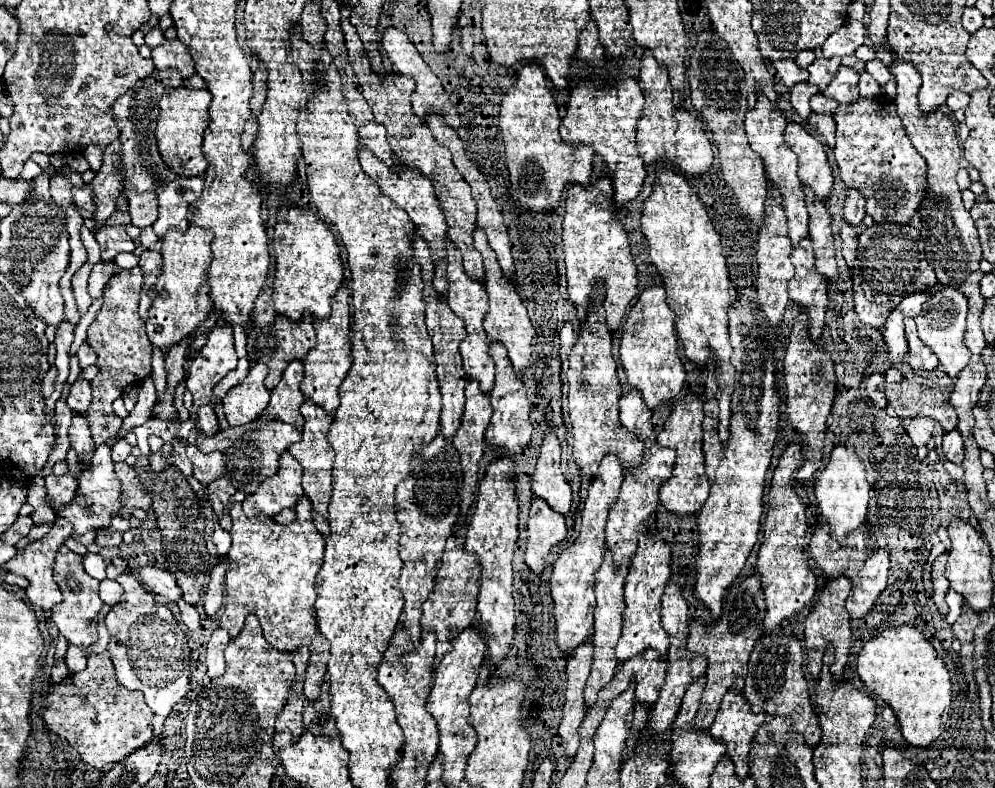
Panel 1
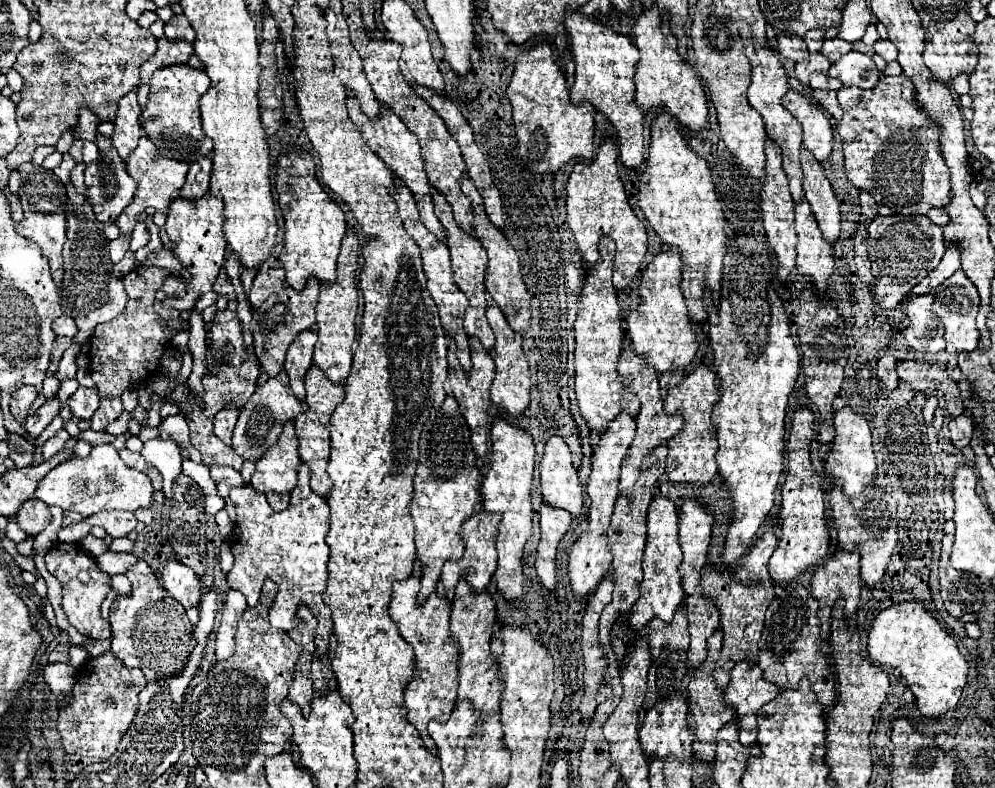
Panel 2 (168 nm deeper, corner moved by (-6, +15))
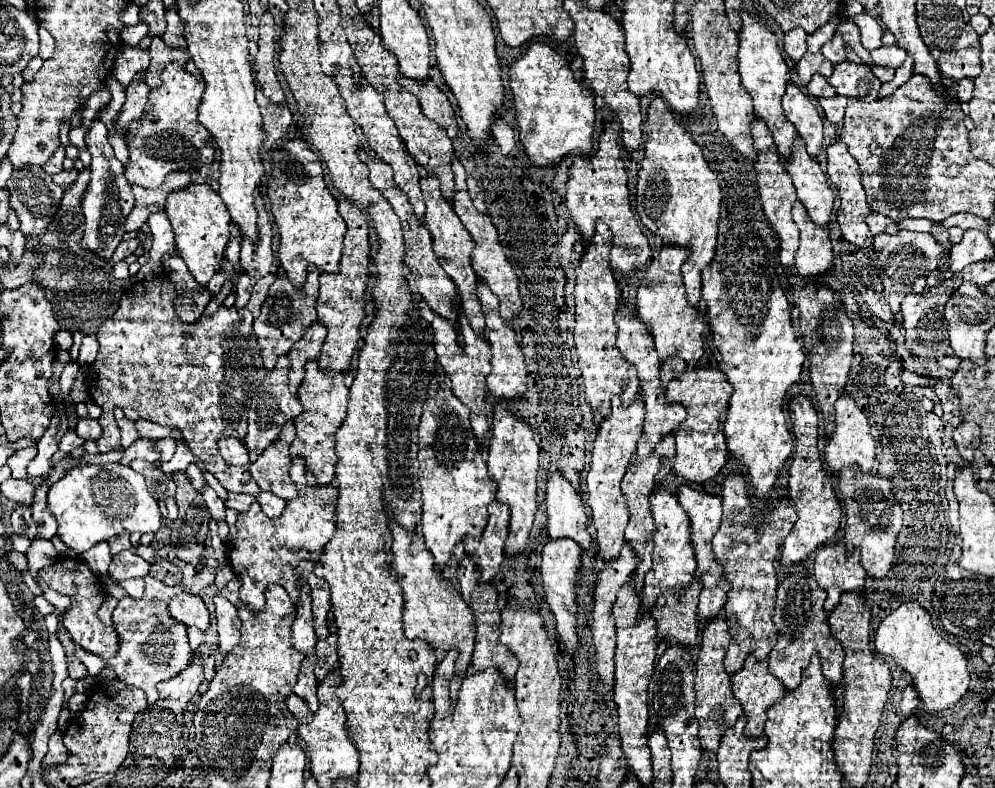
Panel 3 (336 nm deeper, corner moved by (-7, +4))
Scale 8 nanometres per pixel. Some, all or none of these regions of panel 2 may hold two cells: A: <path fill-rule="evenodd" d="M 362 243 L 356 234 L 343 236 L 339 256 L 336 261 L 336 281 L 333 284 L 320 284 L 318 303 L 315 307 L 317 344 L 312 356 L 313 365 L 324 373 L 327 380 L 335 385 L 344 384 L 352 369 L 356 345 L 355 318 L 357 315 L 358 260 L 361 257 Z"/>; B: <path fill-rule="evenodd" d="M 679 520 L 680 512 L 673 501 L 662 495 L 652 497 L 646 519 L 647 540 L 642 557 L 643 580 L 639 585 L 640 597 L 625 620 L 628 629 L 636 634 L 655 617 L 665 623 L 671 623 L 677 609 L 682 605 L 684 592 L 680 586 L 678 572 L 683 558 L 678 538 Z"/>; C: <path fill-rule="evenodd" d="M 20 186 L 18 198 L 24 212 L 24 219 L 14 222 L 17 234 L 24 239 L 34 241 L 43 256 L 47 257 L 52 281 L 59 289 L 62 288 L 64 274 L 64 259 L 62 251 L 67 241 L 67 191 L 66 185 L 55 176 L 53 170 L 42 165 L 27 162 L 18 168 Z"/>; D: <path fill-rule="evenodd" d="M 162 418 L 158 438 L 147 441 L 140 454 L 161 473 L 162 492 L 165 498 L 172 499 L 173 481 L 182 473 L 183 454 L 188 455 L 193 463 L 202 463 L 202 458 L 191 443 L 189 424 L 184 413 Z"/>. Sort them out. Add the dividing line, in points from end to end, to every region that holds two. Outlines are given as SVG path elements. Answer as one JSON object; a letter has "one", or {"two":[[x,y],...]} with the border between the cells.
{"A":"one","B":"one","C":"one","D":{"two":[[157,439],[170,440],[183,453]]}}

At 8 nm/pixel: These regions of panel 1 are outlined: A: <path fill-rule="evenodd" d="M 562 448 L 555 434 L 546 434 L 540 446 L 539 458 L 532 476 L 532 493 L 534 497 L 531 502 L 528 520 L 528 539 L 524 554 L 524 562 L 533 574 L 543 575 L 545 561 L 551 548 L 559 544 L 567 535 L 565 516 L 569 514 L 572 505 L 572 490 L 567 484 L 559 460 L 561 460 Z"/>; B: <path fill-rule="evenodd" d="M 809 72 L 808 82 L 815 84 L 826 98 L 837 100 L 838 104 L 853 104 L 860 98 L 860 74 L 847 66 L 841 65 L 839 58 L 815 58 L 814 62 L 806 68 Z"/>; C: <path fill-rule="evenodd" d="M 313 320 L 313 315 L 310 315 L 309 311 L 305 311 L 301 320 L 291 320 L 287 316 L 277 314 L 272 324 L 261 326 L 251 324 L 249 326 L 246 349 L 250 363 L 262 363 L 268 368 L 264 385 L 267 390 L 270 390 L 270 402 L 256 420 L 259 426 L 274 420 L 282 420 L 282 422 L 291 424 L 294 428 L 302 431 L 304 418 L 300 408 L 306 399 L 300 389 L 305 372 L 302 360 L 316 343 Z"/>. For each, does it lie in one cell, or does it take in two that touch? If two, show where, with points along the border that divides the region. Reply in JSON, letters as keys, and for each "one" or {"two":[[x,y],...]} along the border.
{"A":{"two":[[534,497],[540,497],[555,511],[564,516]]},"B":{"two":[[840,64],[830,81],[820,91]]},"C":{"two":[[301,361],[293,359],[284,368],[279,380],[270,391]]}}

